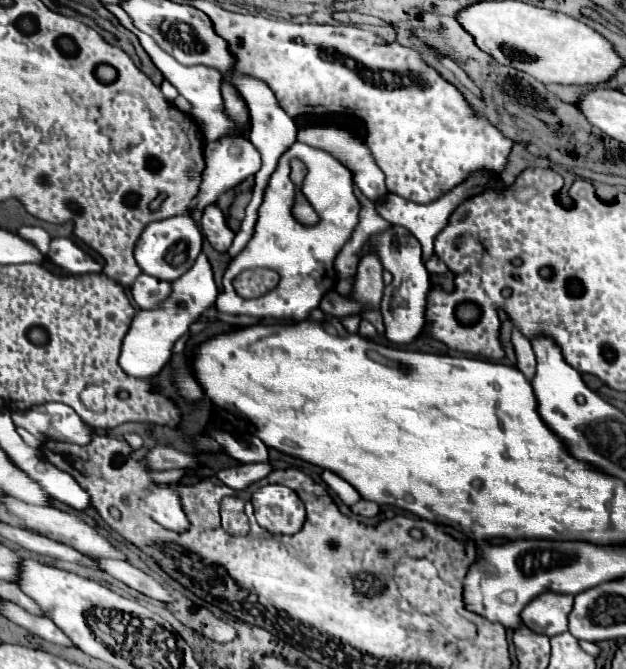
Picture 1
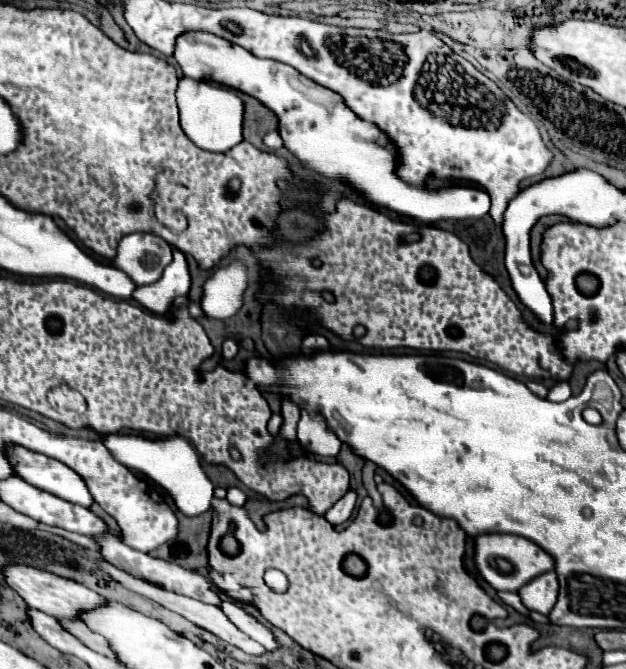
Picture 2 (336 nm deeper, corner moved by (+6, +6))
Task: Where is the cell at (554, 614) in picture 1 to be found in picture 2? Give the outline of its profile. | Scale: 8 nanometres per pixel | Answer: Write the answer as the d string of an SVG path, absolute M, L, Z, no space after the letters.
M546 571L538 577L534 577L530 583L526 583L520 591L522 603L530 611L538 611L542 615L548 615L556 603L558 597L558 579L554 571Z

